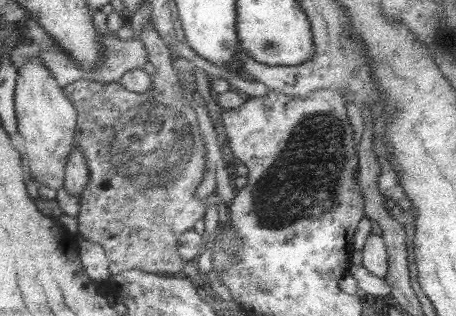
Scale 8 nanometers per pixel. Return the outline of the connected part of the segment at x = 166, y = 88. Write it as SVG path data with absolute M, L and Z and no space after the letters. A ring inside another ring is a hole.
M151 19L140 30L140 40L148 49L150 62L155 67L153 89L140 93L129 91L120 81L105 83L90 82L89 79L64 87L65 95L78 111L74 149L76 146L84 151L90 169L90 180L83 192L81 213L77 218L79 235L104 249L109 259L109 272L113 275L132 269L153 274L181 271L186 262L174 255L177 241L183 233L193 230L197 221L203 220L207 207L206 203L195 198L207 169L207 158L195 111L181 94L181 86L185 83L176 74L168 43L153 28Z

